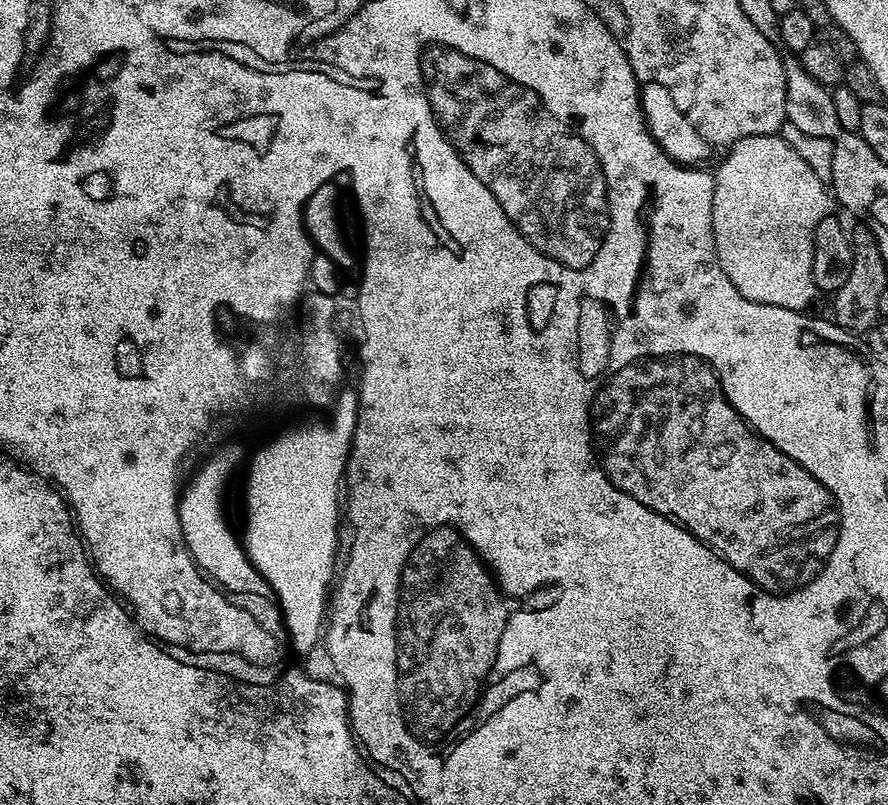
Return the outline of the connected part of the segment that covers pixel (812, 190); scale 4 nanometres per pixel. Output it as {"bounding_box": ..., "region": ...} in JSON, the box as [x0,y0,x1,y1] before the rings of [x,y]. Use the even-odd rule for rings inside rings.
{"bounding_box":[712,134,834,312],"region":[[[779,134],[742,138],[727,152],[728,157],[714,172],[712,225],[718,262],[722,270],[726,270],[726,278],[738,286],[738,294],[742,294],[742,298],[804,312],[811,306],[812,299],[818,296],[811,262],[814,258],[815,228],[834,212],[834,197],[829,185],[819,180],[805,159],[792,150]]]}

